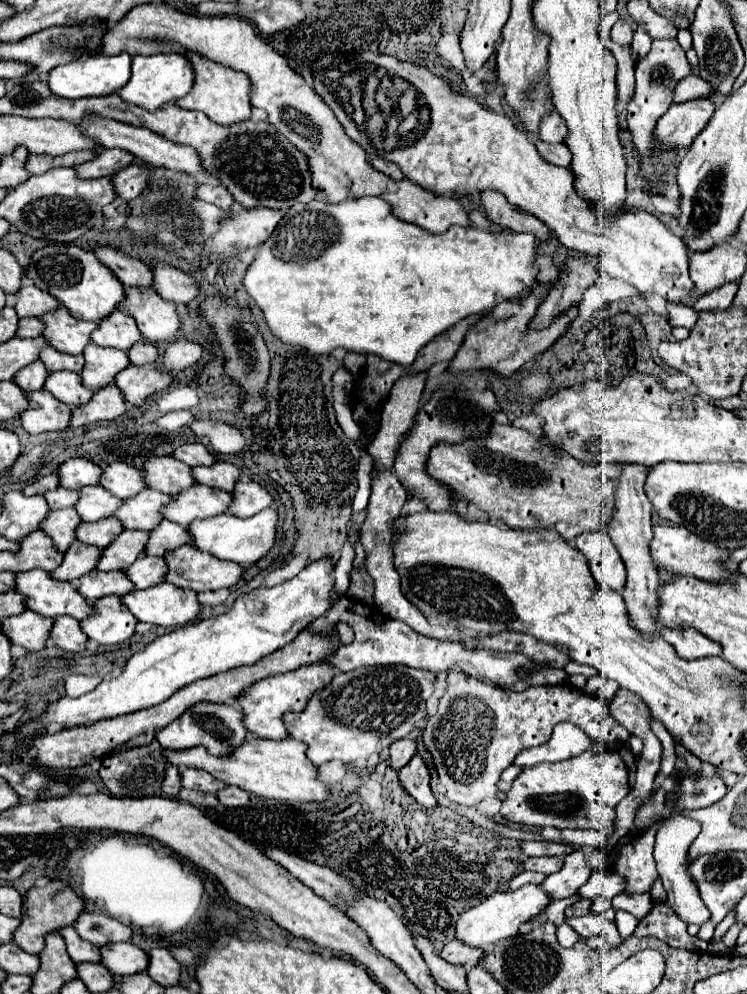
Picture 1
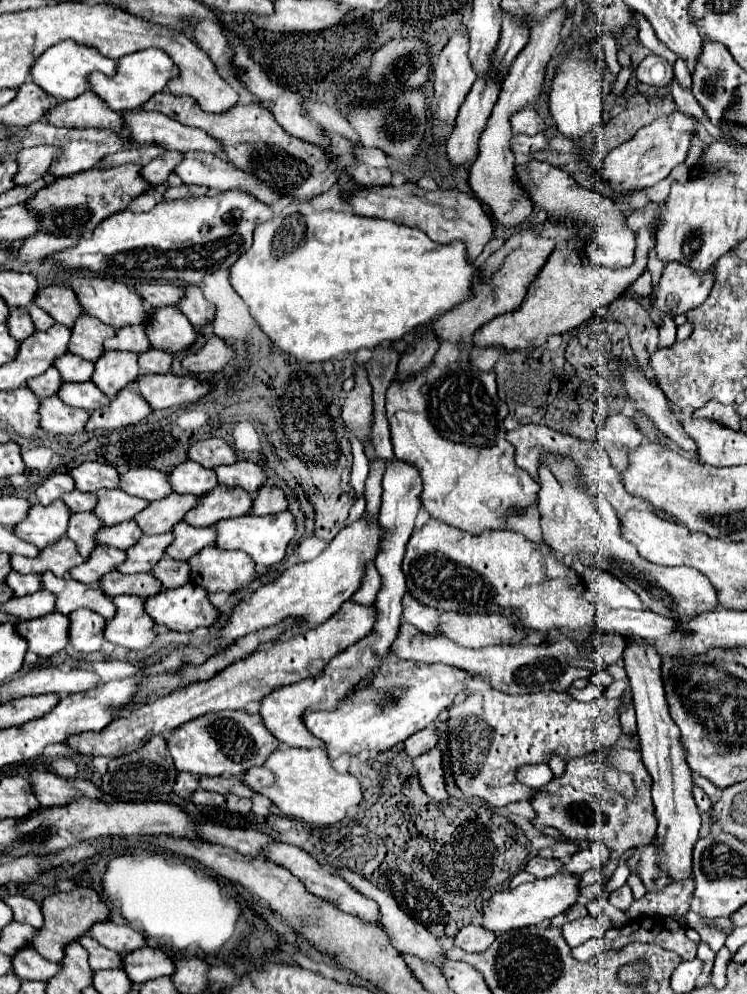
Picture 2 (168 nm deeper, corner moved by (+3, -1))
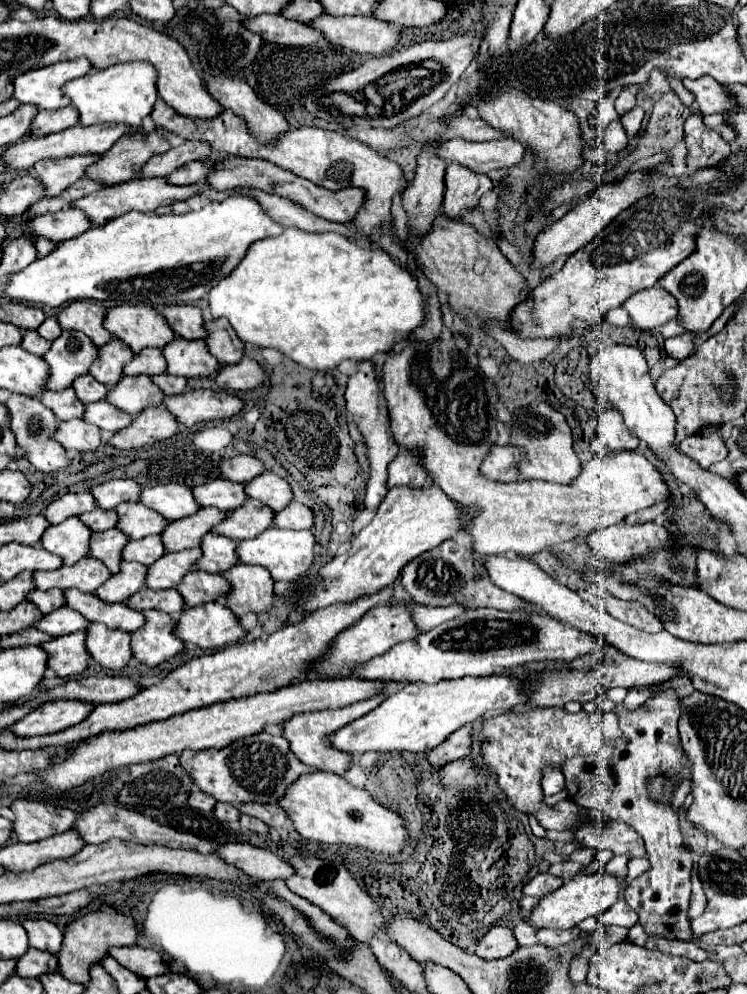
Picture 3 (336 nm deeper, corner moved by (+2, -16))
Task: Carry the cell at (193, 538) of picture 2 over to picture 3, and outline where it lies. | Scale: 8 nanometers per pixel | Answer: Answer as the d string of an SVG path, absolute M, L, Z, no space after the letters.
M206 534L200 542L202 556L196 560L196 568L210 572L210 574L220 574L226 568L232 568L238 564L238 558L234 556L234 548L238 542L226 536L218 534Z

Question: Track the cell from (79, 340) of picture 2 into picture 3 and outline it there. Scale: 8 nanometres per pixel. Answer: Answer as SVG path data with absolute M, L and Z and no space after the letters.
M112 338L104 346L98 346L98 358L92 362L88 372L102 384L116 384L122 376L122 364L126 364L130 356L134 356L134 352L126 348L122 340Z

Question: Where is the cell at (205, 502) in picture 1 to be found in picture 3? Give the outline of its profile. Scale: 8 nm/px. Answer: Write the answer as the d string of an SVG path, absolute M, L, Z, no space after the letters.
M246 500L242 504L242 508L228 512L226 518L218 526L214 526L210 532L228 536L232 540L254 538L260 532L264 532L266 528L270 528L272 516L274 516L274 512L270 508L258 504L258 500Z

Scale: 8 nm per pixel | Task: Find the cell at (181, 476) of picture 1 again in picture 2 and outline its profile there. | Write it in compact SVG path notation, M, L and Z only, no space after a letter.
M185 461L177 465L171 471L169 481L175 493L193 493L197 497L209 493L219 483L213 469L205 469L203 465L193 461Z

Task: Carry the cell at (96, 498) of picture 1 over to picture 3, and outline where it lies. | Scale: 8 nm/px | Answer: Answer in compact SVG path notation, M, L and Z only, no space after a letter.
M140 502L118 504L116 512L118 512L116 528L132 540L138 540L150 534L160 534L168 524L162 516L158 516L158 512L152 512Z

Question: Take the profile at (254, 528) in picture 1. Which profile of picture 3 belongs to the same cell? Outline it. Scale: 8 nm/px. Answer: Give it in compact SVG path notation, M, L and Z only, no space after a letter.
M268 528L256 538L242 540L236 548L236 556L242 564L258 564L264 566L274 580L292 582L300 574L304 574L314 562L314 536L310 530L278 530Z

